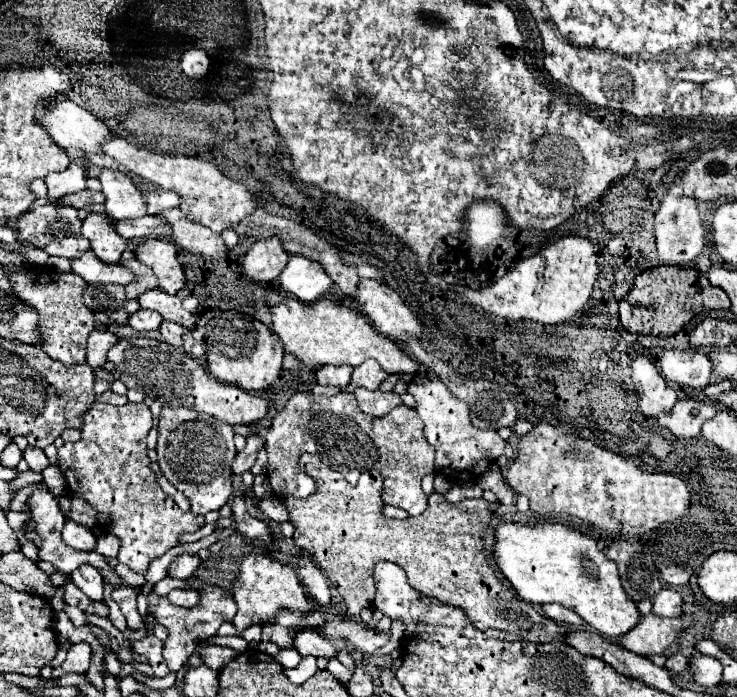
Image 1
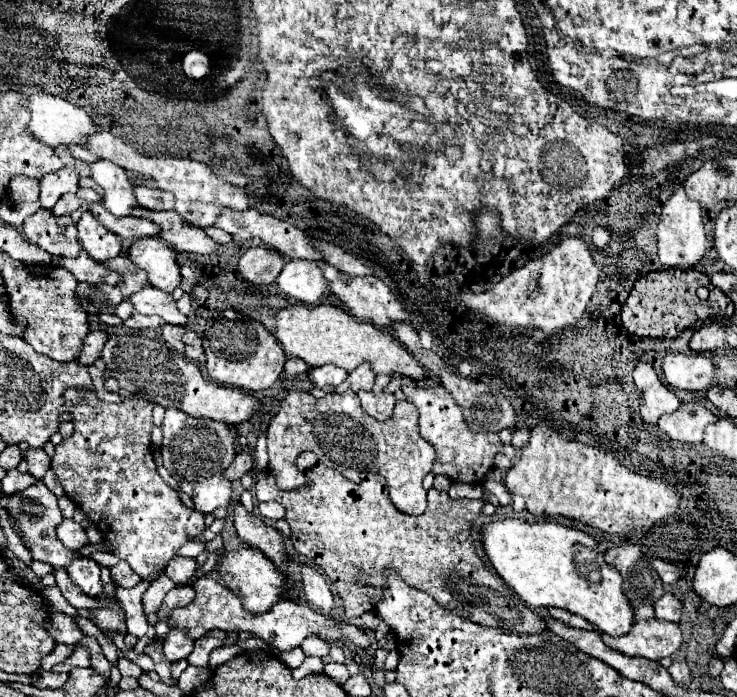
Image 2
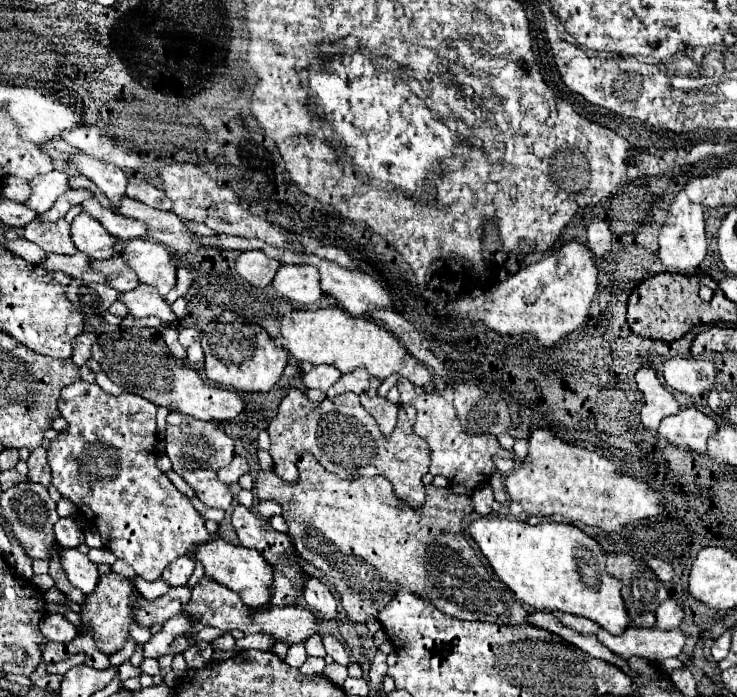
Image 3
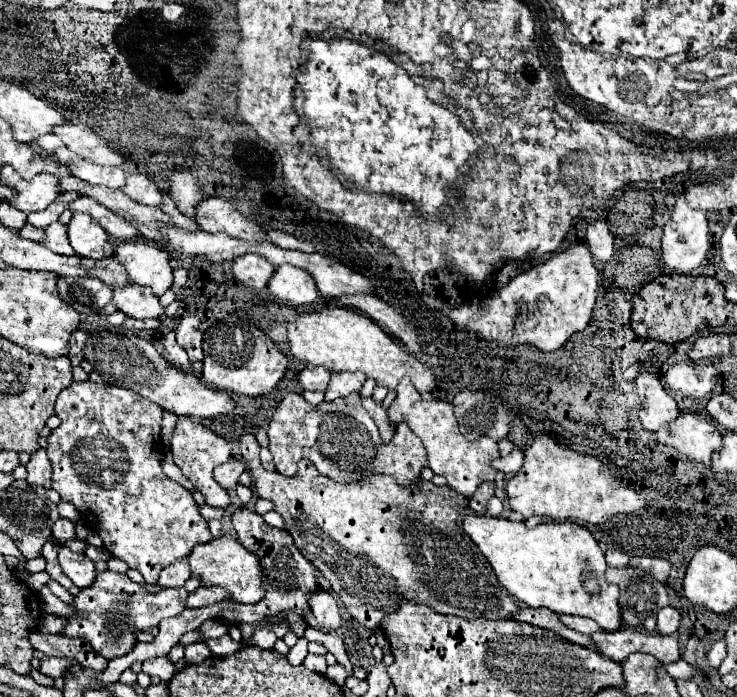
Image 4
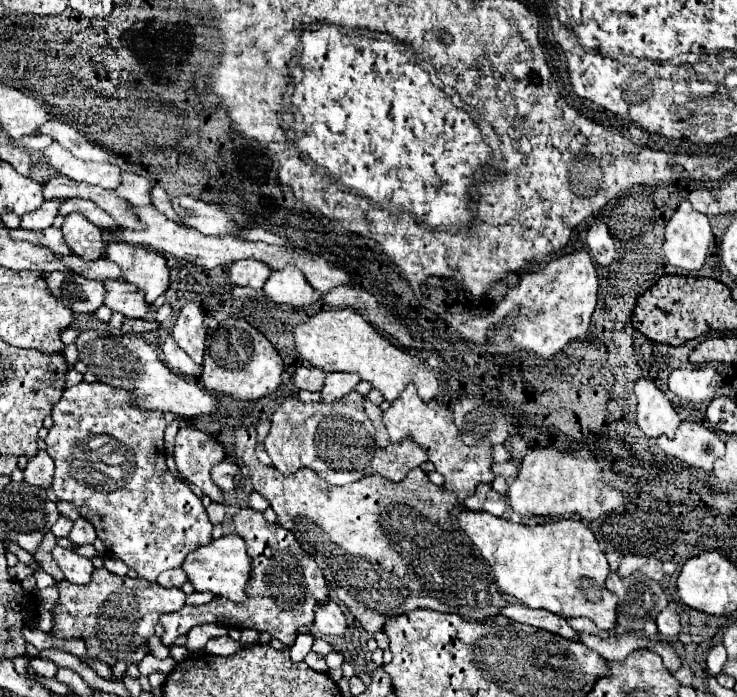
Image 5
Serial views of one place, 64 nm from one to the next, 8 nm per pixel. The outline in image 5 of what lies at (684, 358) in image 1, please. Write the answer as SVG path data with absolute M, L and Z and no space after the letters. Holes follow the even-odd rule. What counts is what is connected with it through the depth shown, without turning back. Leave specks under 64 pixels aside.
M712 366L676 368L668 378L668 388L690 402L712 400L718 390L720 376Z

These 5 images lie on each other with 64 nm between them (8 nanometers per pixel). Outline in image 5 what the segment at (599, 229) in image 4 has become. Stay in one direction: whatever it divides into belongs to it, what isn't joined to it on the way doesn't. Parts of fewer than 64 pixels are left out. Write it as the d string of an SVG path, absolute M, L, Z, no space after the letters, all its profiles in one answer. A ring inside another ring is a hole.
M594 222L590 228L588 228L588 234L586 234L586 244L588 244L588 250L592 254L592 258L606 266L612 262L614 258L614 240L608 232L608 226L604 222Z

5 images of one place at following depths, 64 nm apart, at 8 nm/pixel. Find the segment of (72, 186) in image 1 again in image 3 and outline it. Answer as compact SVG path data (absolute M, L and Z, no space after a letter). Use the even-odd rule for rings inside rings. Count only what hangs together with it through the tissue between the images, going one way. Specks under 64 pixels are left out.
M60 170L36 176L30 182L30 186L32 186L32 198L26 204L32 210L36 210L38 214L44 214L46 210L50 210L52 204L56 202L56 198L60 194L64 194L66 190L70 190L68 176L64 172L60 172Z

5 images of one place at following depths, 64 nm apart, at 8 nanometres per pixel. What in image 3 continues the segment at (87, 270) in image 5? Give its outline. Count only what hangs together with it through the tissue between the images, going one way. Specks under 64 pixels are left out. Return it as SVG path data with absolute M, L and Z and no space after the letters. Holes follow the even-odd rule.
M112 256L110 260L104 262L94 262L94 268L102 270L102 274L110 278L108 284L118 292L128 292L140 284L138 276L128 268L128 264L124 264L120 256Z

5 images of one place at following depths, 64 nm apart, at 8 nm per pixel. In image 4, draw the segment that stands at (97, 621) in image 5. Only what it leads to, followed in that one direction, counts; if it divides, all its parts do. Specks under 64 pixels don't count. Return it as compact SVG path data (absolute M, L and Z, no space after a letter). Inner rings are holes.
M104 570L96 574L96 580L90 588L84 588L78 596L74 596L74 616L68 620L64 634L70 638L88 638L94 652L112 660L132 652L136 644L136 630L150 632L160 624L160 620L178 616L186 608L186 598L186 588L164 588L156 594L148 594L126 574Z

